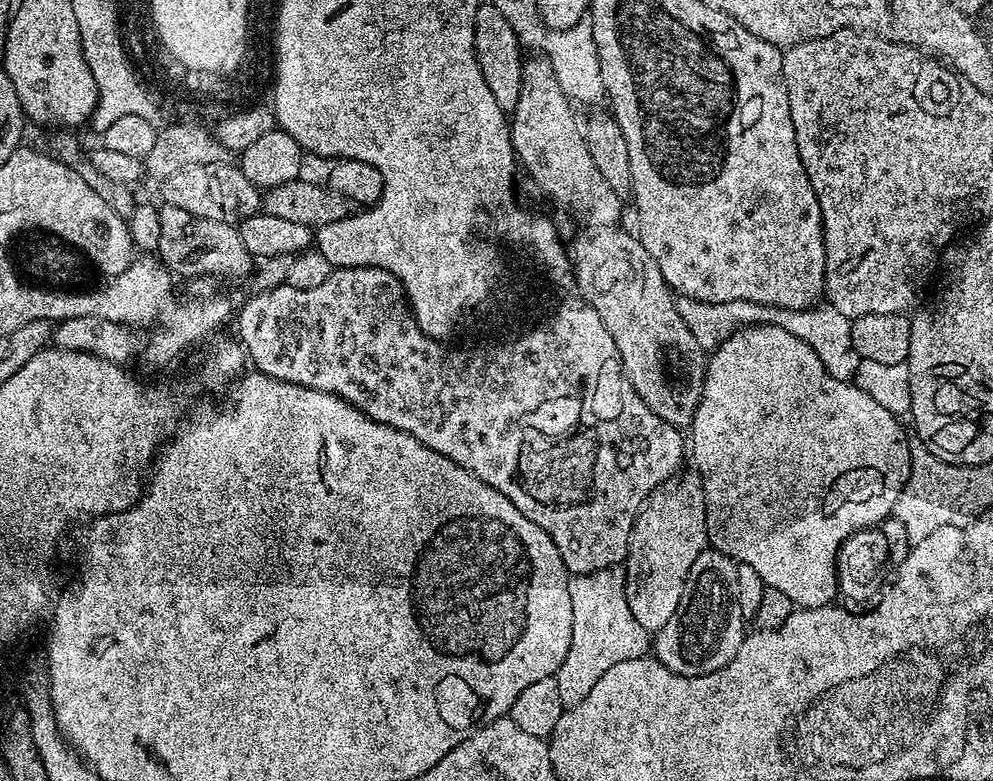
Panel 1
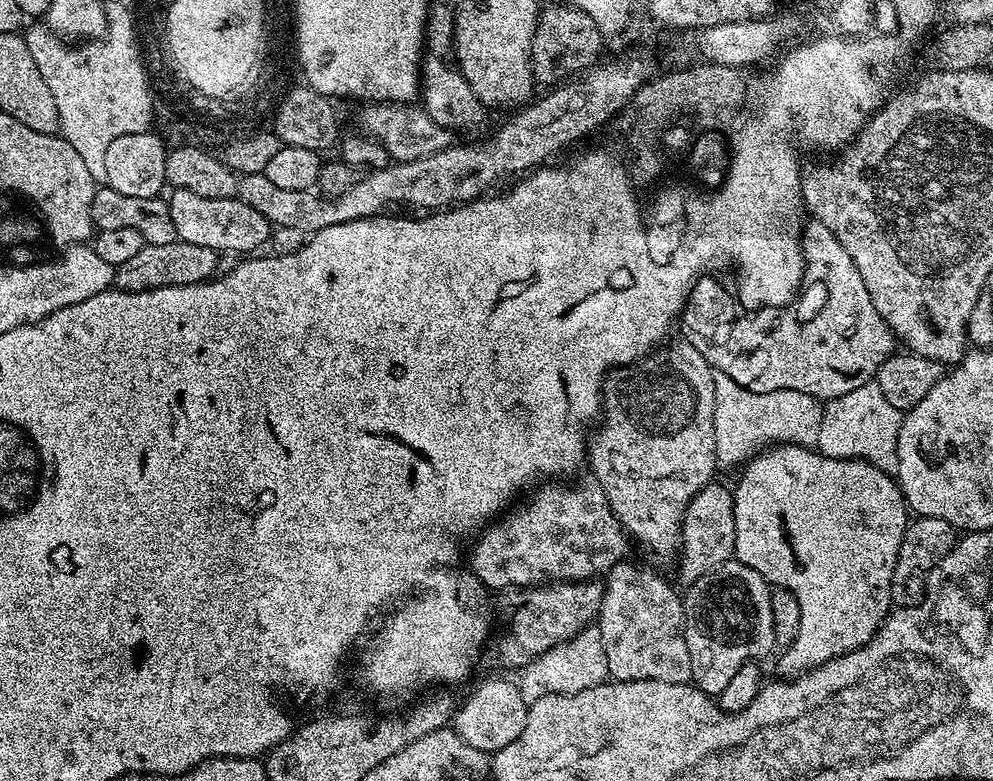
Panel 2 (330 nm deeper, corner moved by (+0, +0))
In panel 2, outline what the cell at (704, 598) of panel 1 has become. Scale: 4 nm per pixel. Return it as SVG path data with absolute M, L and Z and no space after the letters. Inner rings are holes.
M733 558L710 570L693 584L687 585L685 592L682 596L684 634L690 656L691 683L701 692L716 698L729 685L730 678L737 674L744 663L763 661L763 656L776 648L774 617L770 614L772 588L768 581L762 578L762 574L758 574L758 570L750 570L750 566Z

